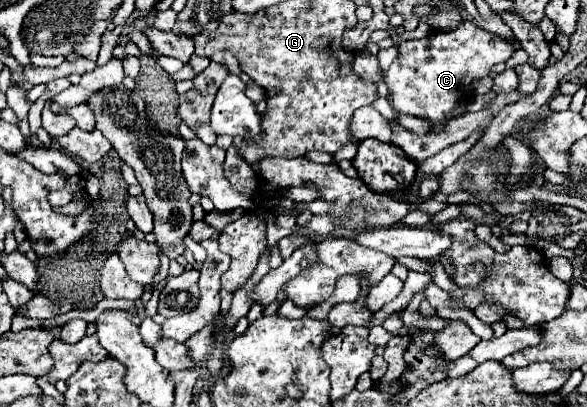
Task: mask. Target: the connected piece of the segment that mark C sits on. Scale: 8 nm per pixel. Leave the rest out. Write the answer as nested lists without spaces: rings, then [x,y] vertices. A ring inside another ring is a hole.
[[[461,20],[455,30],[431,32],[421,40],[403,42],[399,56],[385,72],[385,84],[389,86],[389,102],[395,112],[421,116],[441,124],[459,100],[471,94],[471,82],[487,76],[495,64],[511,58],[515,48],[497,38],[471,20]]]

